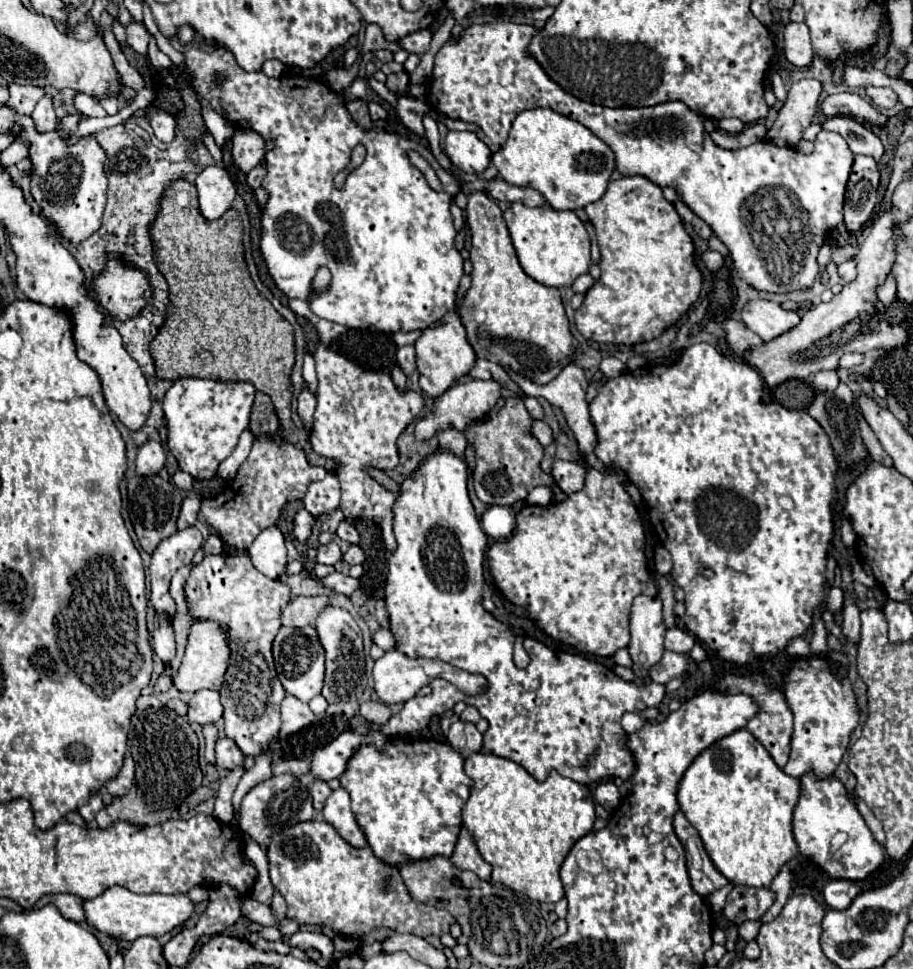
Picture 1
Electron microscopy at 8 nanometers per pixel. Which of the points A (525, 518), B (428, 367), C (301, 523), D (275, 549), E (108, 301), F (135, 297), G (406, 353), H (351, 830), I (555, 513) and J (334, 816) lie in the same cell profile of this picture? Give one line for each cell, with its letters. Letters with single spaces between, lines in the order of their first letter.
A I
B
C
D
E F
G
H J

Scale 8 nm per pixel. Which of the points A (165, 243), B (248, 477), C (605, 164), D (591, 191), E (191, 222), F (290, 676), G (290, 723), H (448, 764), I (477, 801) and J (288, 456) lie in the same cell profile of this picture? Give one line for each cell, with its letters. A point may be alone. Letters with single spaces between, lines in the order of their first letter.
A E
B J
C D
F
G
H
I

